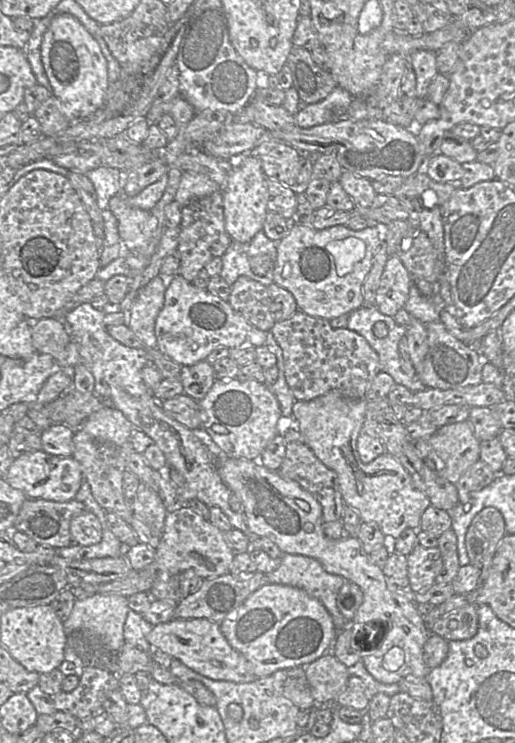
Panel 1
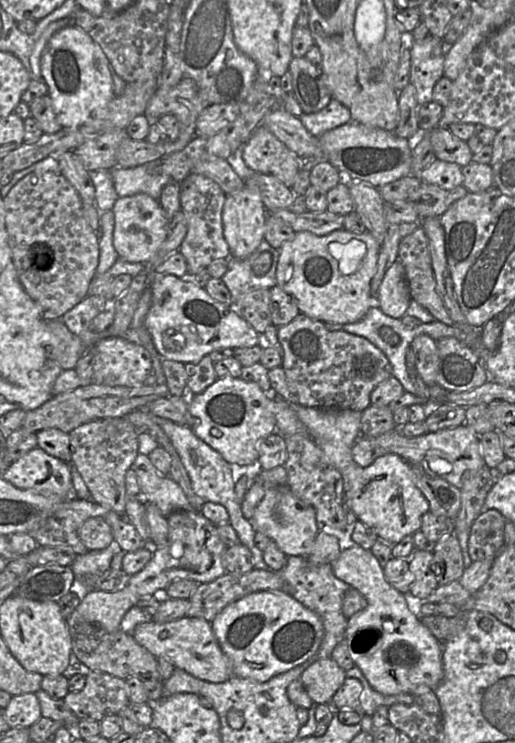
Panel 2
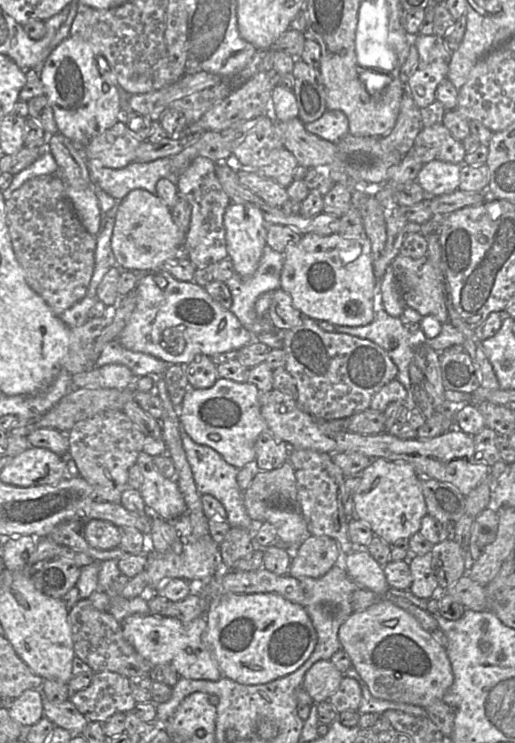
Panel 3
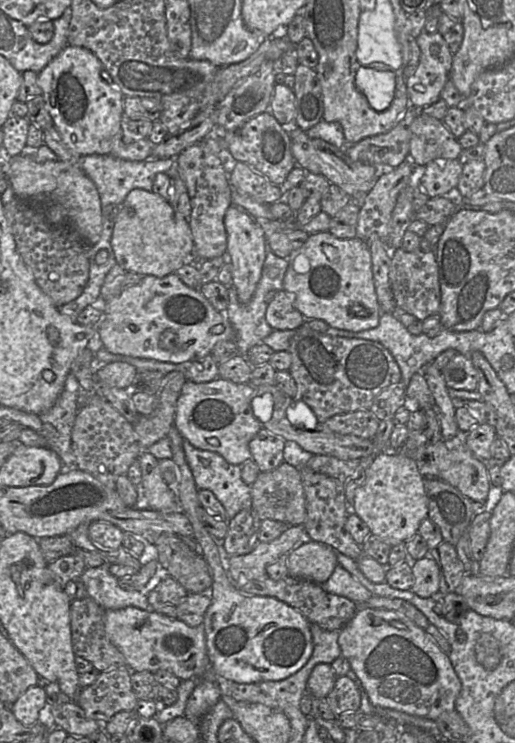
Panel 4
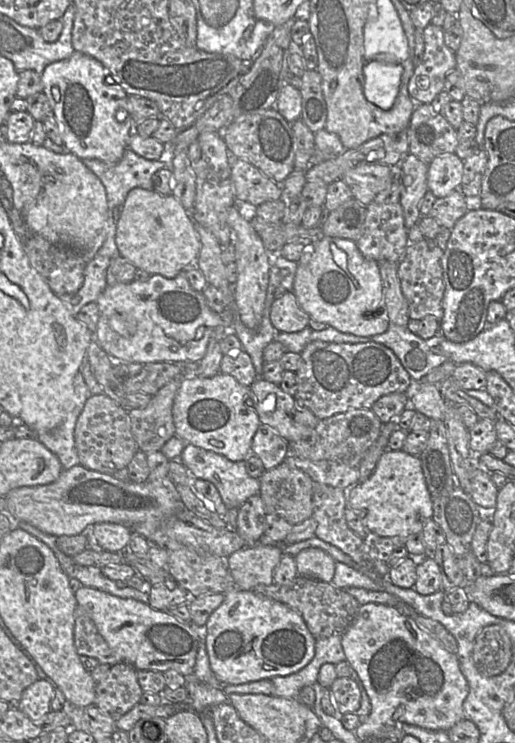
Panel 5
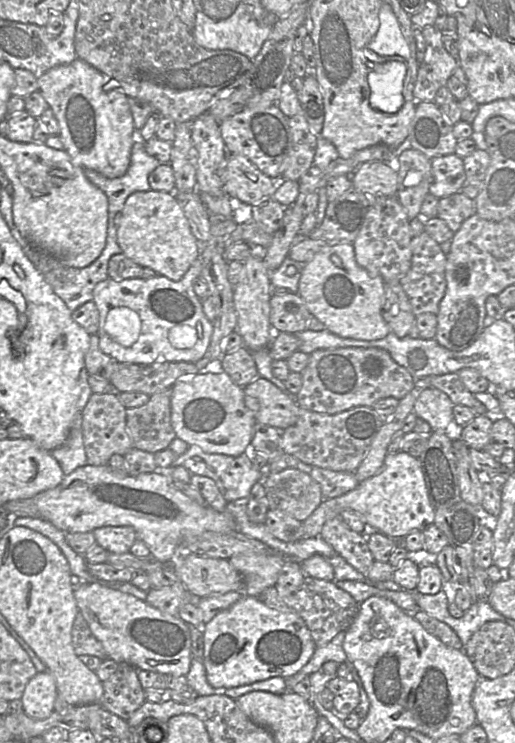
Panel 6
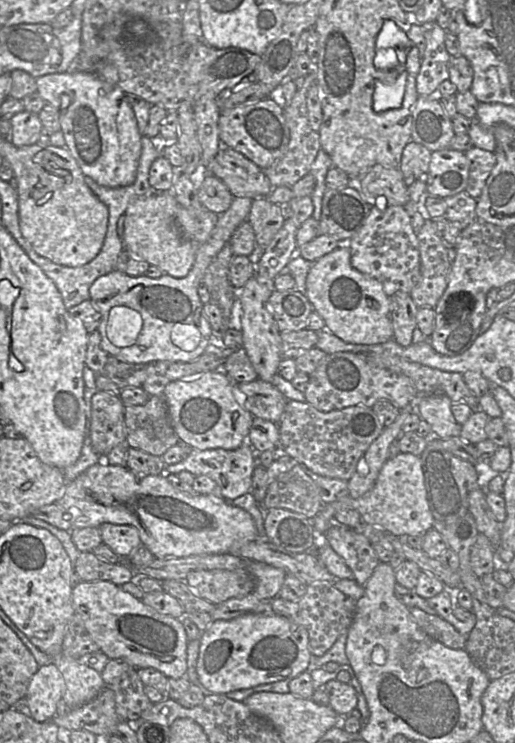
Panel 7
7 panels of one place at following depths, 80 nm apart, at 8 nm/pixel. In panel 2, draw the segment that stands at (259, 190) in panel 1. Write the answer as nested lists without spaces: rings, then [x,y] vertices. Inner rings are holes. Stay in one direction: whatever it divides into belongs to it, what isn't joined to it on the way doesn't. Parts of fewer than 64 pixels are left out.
[[[246,186],[226,195],[223,234],[231,256],[244,259],[257,249],[265,239],[268,213],[261,196]]]

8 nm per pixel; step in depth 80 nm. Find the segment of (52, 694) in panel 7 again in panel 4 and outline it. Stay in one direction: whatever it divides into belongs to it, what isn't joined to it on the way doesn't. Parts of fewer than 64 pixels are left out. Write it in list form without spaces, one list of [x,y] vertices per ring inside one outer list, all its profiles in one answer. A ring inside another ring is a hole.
[[[43,684],[29,687],[12,705],[12,713],[24,725],[32,725],[44,719],[46,710],[46,692]]]

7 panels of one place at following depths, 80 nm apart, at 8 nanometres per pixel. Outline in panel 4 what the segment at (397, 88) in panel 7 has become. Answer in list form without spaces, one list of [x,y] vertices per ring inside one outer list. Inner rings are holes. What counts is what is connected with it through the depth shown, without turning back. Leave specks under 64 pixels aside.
[[[361,65],[356,73],[355,84],[373,109],[384,111],[393,101],[396,75],[392,70]]]

